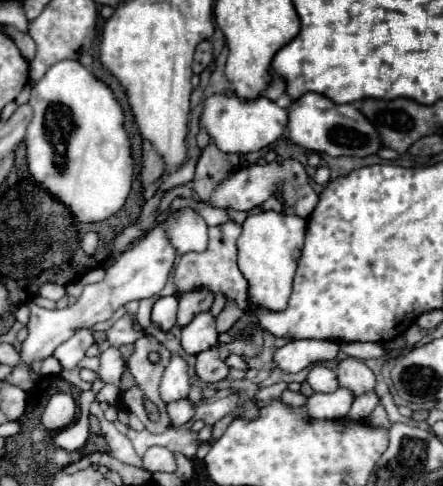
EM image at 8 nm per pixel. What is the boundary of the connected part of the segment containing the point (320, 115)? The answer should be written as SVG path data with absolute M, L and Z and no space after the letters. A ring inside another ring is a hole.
M305 93L299 101L289 105L289 139L303 149L327 153L333 157L351 155L351 157L367 157L377 155L383 143L379 141L379 133L375 133L375 127L355 105L339 105L331 99L317 95L317 93Z

